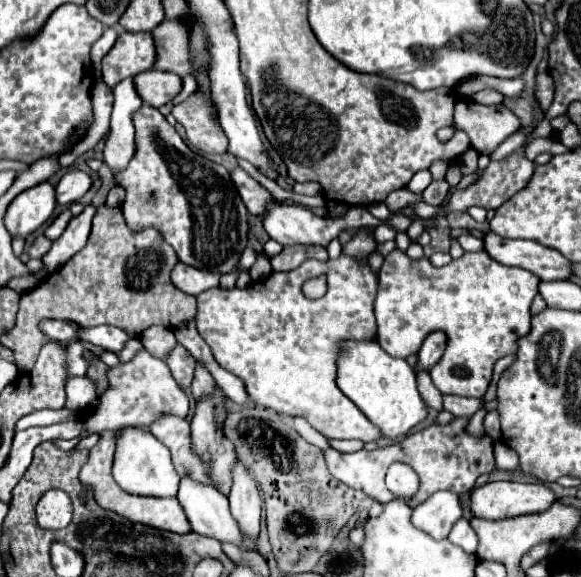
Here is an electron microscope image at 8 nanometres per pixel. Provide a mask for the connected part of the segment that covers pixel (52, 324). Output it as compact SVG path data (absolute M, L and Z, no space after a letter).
M43 320L39 324L39 328L51 340L73 340L73 338L77 338L77 330L79 330L79 326L75 322L67 322L67 320L65 322L59 322L59 320Z

